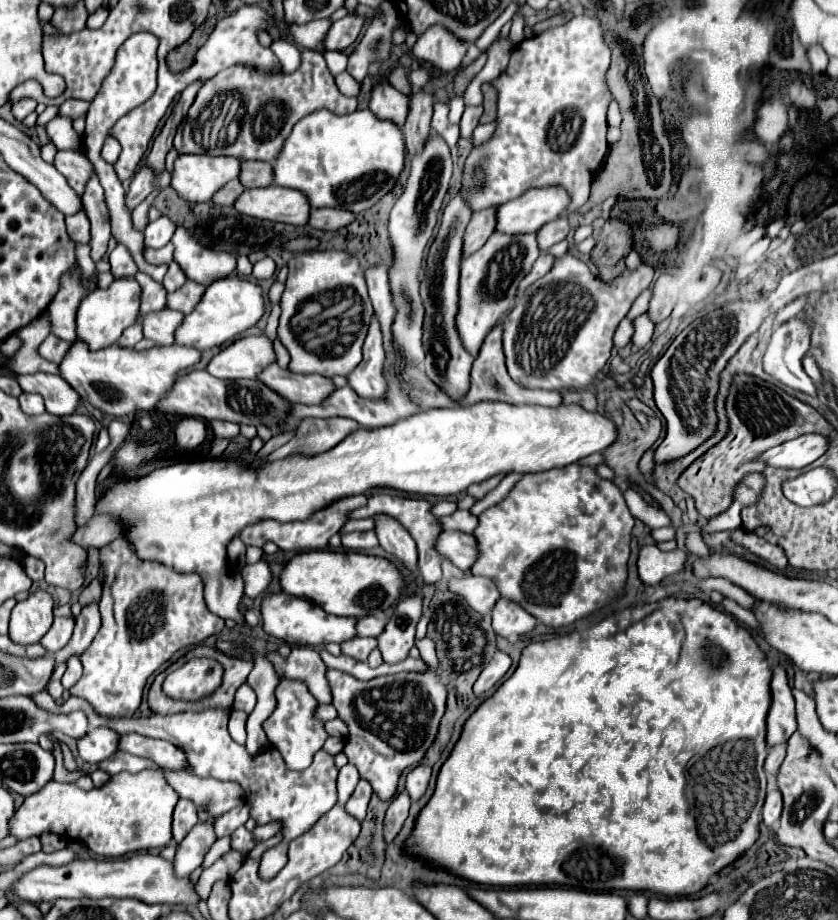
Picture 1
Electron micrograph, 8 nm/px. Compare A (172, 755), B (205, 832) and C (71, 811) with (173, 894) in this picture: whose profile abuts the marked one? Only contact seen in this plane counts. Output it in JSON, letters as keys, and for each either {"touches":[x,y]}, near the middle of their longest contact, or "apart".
{"A":"apart","B":{"touches":[175,875]},"C":{"touches":[125,855]}}

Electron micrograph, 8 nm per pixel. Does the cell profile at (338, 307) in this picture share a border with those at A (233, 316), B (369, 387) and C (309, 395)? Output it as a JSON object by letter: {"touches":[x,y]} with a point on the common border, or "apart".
{"A":"apart","B":{"touches":[362,347]},"C":{"touches":[310,373]}}

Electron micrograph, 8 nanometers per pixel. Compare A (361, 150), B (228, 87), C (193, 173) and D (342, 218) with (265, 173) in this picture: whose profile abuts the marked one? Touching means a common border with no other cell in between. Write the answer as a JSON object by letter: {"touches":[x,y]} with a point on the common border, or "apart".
{"A":{"touches":[273,172]},"B":{"touches":[258,160]},"C":{"touches":[240,170]},"D":"apart"}

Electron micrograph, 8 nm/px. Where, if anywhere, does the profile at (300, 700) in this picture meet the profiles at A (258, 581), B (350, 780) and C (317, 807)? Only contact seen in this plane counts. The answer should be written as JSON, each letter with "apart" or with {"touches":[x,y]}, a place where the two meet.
{"A":"apart","B":"apart","C":{"touches":[285,761]}}

